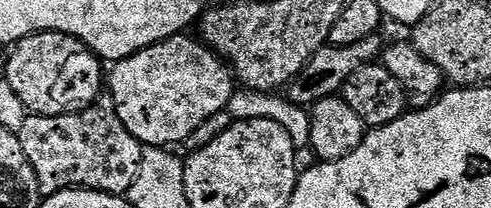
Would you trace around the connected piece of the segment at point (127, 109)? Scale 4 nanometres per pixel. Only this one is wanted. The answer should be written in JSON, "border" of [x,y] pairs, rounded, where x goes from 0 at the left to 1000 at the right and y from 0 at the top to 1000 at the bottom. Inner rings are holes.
{"border":[[[381,163],[354,168],[350,183],[336,188],[330,202],[314,207],[310,221],[295,226],[293,240],[285,240],[275,260],[261,269],[246,288],[238,288],[226,322],[230,322],[226,351],[222,337],[220,351],[220,447],[224,438],[228,457],[228,500],[230,529],[236,553],[244,563],[244,582],[255,615],[261,620],[273,659],[277,659],[291,702],[305,707],[354,707],[350,697],[365,688],[373,692],[383,654],[399,630],[424,577],[424,567],[438,558],[440,543],[458,529],[464,510],[464,495],[481,442],[481,399],[477,385],[475,346],[466,332],[466,317],[454,293],[452,274],[444,264],[442,250],[434,250],[422,226],[415,207],[407,202],[401,183],[387,183]]]}

